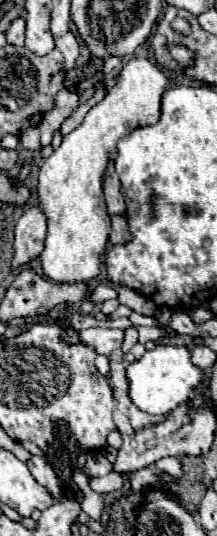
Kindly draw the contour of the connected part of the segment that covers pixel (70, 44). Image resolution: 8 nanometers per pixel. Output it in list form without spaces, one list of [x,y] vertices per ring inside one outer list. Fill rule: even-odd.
[[[68,33],[64,39],[58,41],[56,45],[62,55],[64,55],[64,65],[62,65],[62,71],[70,71],[74,65],[76,65],[76,59],[80,55],[80,45],[78,45],[78,37],[74,33]]]

